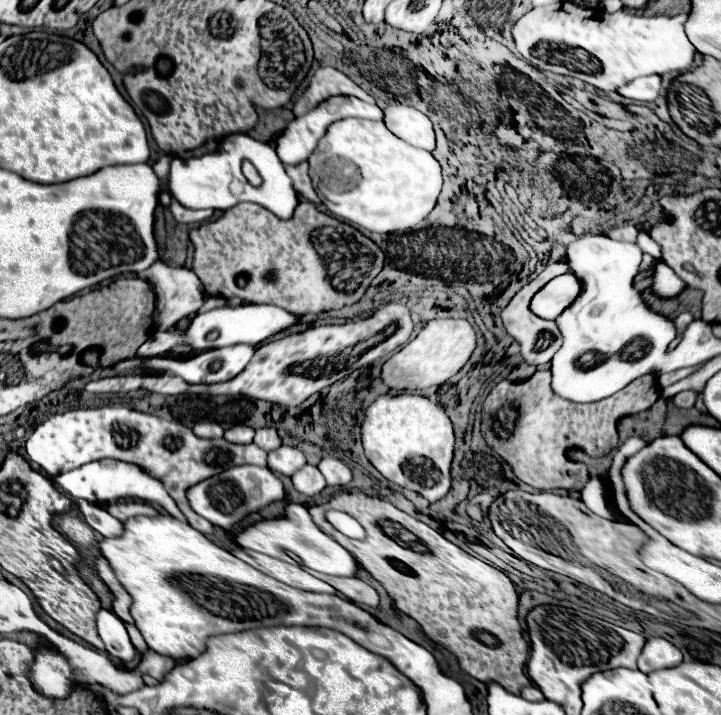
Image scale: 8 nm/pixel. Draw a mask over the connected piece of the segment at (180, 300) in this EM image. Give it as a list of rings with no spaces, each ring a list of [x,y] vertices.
[[[155,262],[149,270],[141,272],[139,278],[147,280],[153,284],[153,290],[157,294],[157,308],[155,308],[155,324],[157,328],[171,328],[175,326],[181,318],[187,318],[191,314],[197,314],[203,302],[209,298],[205,294],[205,288],[201,280],[195,276],[193,270],[187,268],[187,272],[169,272],[169,266],[163,262]]]

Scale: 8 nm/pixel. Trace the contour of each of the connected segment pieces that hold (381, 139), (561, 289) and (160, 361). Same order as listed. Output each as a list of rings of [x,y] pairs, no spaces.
[[[345,118],[333,122],[319,142],[315,154],[309,160],[309,176],[313,178],[315,190],[325,198],[323,204],[341,220],[353,224],[355,228],[363,228],[369,232],[407,232],[423,222],[437,204],[437,196],[441,194],[443,174],[441,164],[433,158],[431,152],[415,148],[405,140],[399,140],[383,122],[363,120],[363,118]]]
[[[567,272],[563,276],[553,278],[543,290],[535,294],[531,310],[537,316],[543,316],[545,320],[553,320],[575,302],[575,296],[579,296],[579,292],[581,292],[579,278],[573,272]]]
[[[235,344],[235,346],[225,346],[225,348],[217,348],[217,350],[207,350],[207,352],[201,352],[201,354],[195,354],[195,356],[183,356],[183,358],[171,358],[171,356],[159,356],[159,358],[145,358],[145,360],[139,360],[139,358],[131,358],[131,360],[123,360],[119,362],[117,366],[113,366],[119,374],[123,372],[129,372],[131,368],[135,366],[141,366],[141,368],[147,368],[147,370],[159,370],[159,372],[165,372],[165,370],[171,370],[175,372],[177,376],[181,376],[185,382],[189,384],[215,384],[215,382],[227,382],[231,378],[235,378],[239,372],[243,372],[243,368],[251,362],[251,356],[255,354],[255,346],[249,346],[249,344]]]

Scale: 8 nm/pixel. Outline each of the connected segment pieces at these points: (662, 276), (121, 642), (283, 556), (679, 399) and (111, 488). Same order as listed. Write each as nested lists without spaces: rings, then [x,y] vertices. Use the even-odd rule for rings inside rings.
[[[659,262],[655,266],[655,278],[653,278],[653,286],[651,288],[653,288],[653,292],[657,296],[671,298],[671,296],[677,296],[685,288],[685,284],[663,262]]]
[[[99,610],[97,612],[97,630],[105,644],[105,650],[115,656],[121,664],[129,664],[137,658],[137,650],[133,648],[127,630],[123,626],[123,620],[111,612],[111,610]]]
[[[287,504],[281,518],[261,520],[245,528],[239,534],[239,546],[257,550],[261,554],[279,558],[289,564],[303,564],[305,568],[331,576],[355,576],[357,572],[357,562],[353,560],[353,556],[339,542],[335,542],[331,536],[317,528],[303,504]]]
[[[679,392],[679,394],[673,396],[673,402],[679,408],[693,408],[695,406],[695,400],[697,400],[697,394],[695,392]]]
[[[121,460],[89,462],[81,468],[71,470],[71,472],[57,474],[57,476],[53,476],[53,480],[59,482],[69,494],[85,498],[87,502],[95,502],[95,504],[97,502],[99,504],[111,504],[111,502],[119,502],[119,500],[129,498],[129,500],[141,500],[147,504],[157,504],[163,510],[167,510],[169,514],[173,514],[173,506],[177,506],[159,478],[151,476],[149,472],[141,470],[137,464],[131,464],[131,462],[121,462]]]

